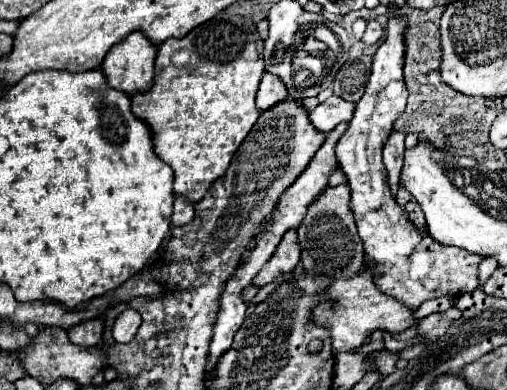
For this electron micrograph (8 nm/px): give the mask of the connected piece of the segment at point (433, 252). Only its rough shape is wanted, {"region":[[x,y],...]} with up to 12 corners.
{"region":[[406,16],[388,18],[336,144],[374,284],[416,310],[472,292],[482,256],[438,244],[388,190],[408,100]]}

